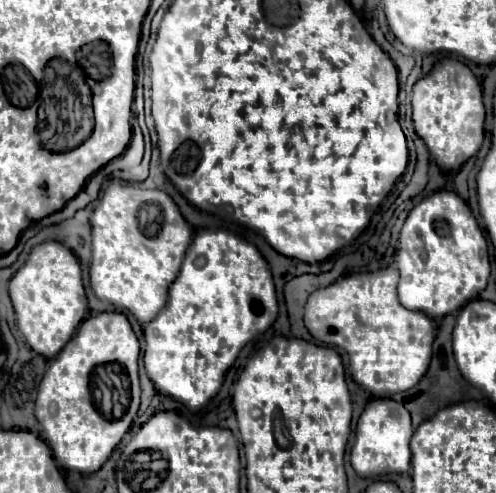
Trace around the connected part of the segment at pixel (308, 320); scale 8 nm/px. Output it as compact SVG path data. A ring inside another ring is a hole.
M395 255L392 263L374 272L342 276L327 288L315 290L305 304L305 326L313 338L343 348L351 360L351 374L375 398L392 397L413 388L429 368L435 322L401 306Z

